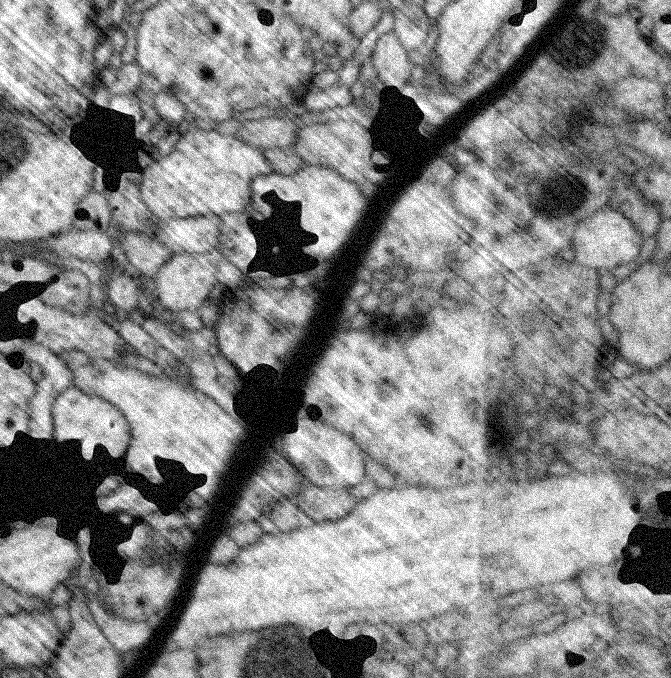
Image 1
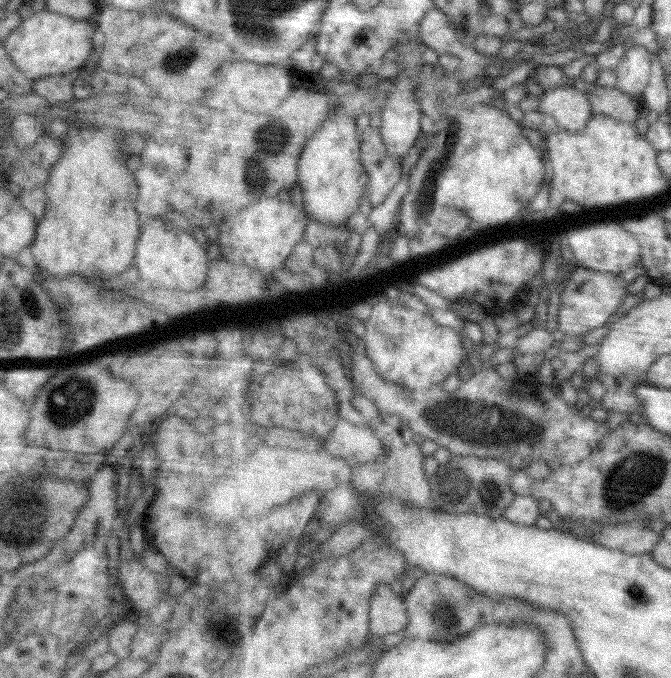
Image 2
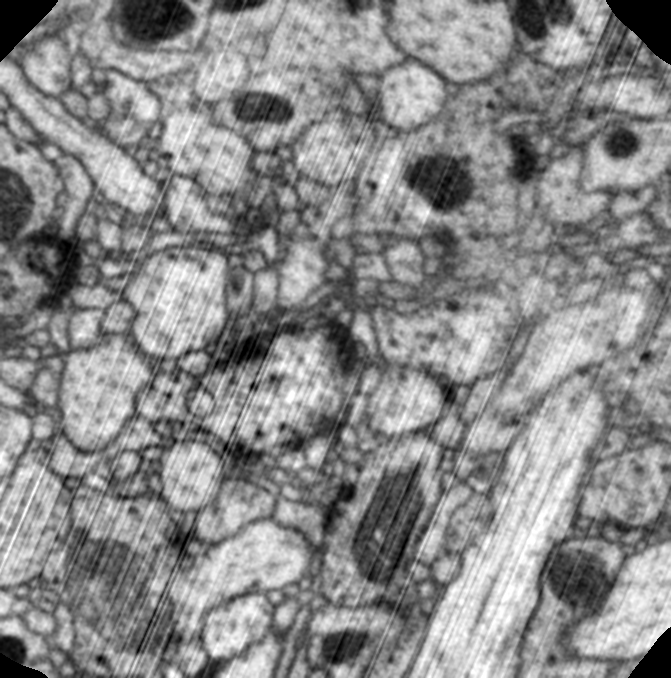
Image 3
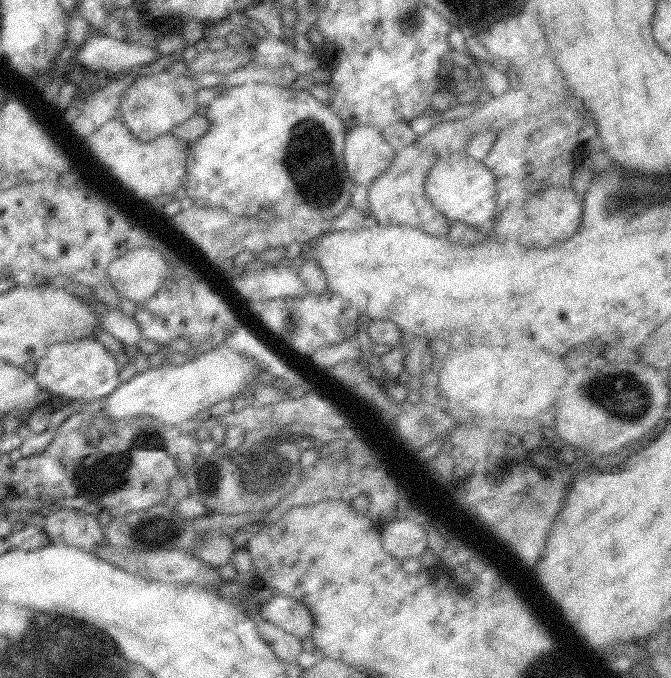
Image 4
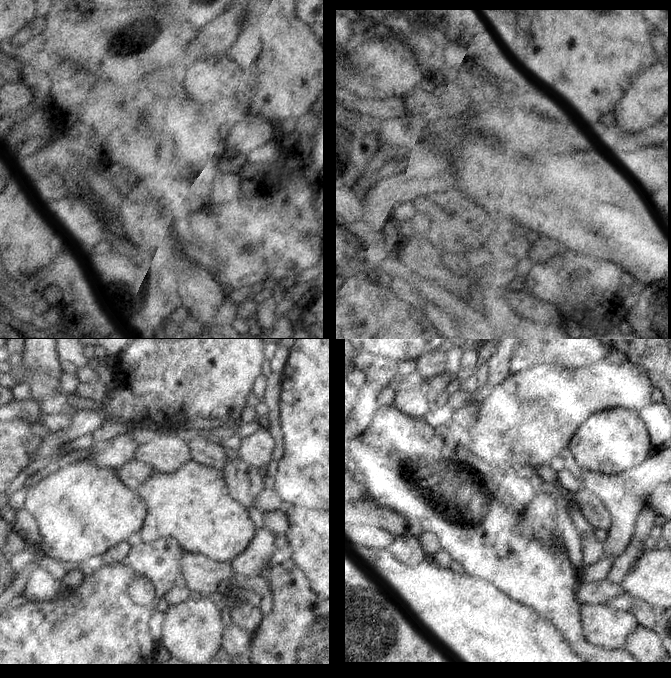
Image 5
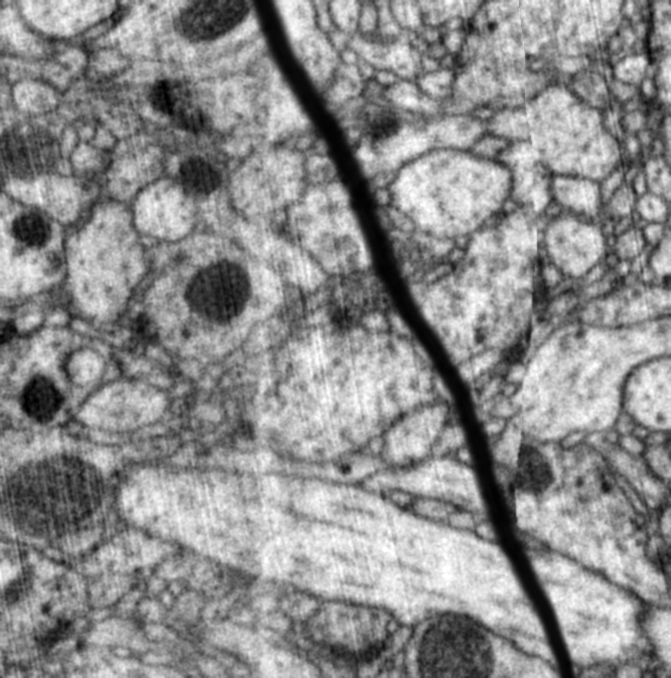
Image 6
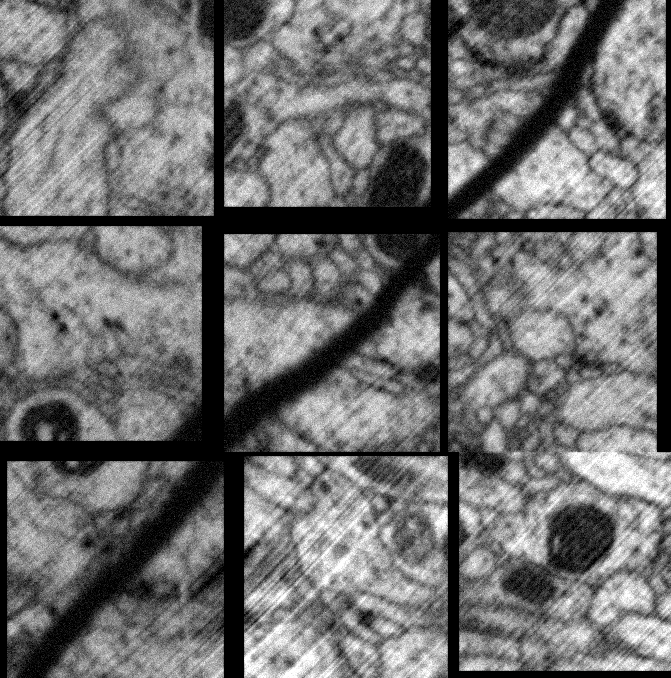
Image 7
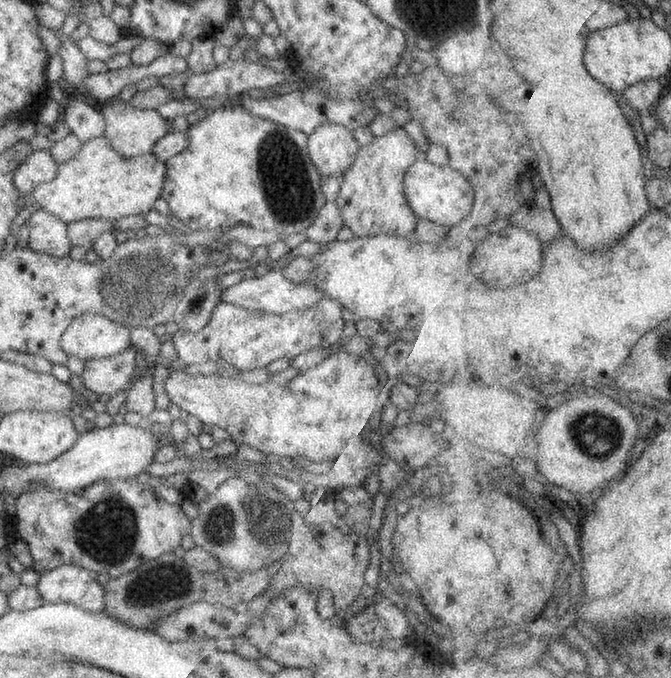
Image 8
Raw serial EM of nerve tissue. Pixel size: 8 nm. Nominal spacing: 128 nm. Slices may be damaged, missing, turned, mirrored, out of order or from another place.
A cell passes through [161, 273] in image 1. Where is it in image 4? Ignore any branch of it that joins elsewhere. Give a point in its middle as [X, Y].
[136, 274]

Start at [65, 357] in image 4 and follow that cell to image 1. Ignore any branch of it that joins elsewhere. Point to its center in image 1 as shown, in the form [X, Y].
[88, 432]

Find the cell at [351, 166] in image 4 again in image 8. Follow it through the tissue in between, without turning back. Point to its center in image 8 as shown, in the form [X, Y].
[329, 148]

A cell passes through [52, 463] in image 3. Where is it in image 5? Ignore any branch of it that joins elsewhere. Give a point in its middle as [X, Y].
[253, 562]

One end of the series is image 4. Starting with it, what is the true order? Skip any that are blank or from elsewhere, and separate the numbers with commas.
4, 8, 7, 2, 3, 5, 6, 1

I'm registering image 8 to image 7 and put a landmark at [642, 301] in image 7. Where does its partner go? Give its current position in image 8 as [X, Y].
[9, 292]

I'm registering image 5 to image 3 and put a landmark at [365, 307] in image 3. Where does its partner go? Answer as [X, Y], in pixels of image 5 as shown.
[267, 322]

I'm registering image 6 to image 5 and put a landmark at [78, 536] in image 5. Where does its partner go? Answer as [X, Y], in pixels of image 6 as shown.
[451, 216]

